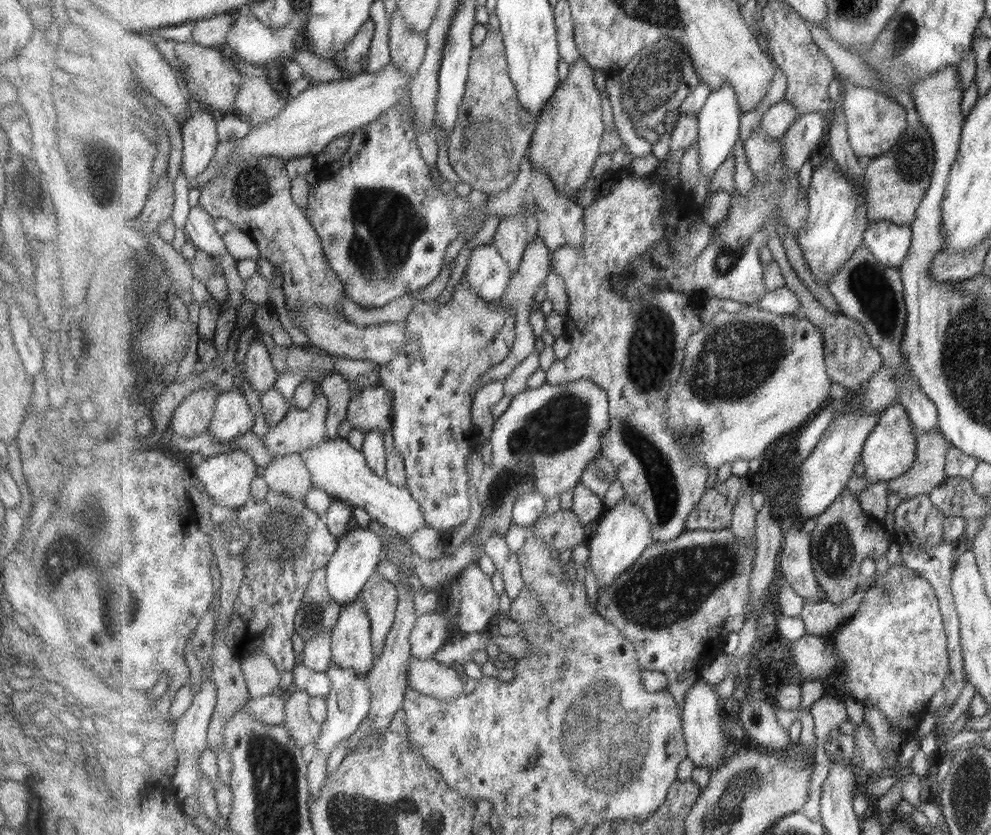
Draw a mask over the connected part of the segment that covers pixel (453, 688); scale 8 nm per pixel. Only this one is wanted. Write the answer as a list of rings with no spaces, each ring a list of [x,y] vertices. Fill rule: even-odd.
[[[411,655],[409,663],[409,686],[423,694],[439,698],[451,703],[459,695],[463,695],[465,681],[459,672],[437,659],[419,659]]]

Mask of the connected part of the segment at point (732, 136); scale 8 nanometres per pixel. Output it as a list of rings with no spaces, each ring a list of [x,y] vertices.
[[[731,84],[719,86],[719,90],[712,90],[705,106],[700,110],[698,154],[701,158],[701,174],[705,178],[711,178],[717,169],[733,154],[733,148],[739,140],[739,116],[741,116],[741,104],[735,88]]]

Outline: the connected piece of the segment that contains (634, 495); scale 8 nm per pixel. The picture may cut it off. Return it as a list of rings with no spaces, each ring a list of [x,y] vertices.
[[[661,160],[661,163],[657,166],[655,175],[659,176],[659,178],[655,178],[655,180],[650,180],[647,177],[638,178],[637,176],[632,176],[626,172],[621,174],[620,182],[614,182],[615,185],[611,188],[611,194],[609,194],[605,200],[596,200],[591,206],[585,209],[585,242],[583,242],[583,246],[577,248],[577,246],[567,244],[567,246],[553,250],[553,271],[564,279],[564,285],[567,288],[570,298],[569,310],[565,320],[567,320],[567,336],[569,336],[572,341],[572,352],[563,361],[555,360],[551,368],[546,372],[548,384],[565,385],[581,380],[582,382],[595,383],[603,389],[606,389],[607,393],[609,393],[611,426],[609,427],[609,432],[606,432],[606,436],[603,438],[601,456],[612,462],[616,473],[618,474],[618,480],[623,484],[626,493],[631,496],[631,500],[635,500],[634,504],[639,504],[639,506],[643,508],[643,512],[646,512],[647,518],[651,520],[651,526],[653,526],[651,527],[651,532],[654,533],[654,538],[658,542],[675,540],[675,538],[679,538],[679,536],[687,531],[687,518],[689,518],[691,512],[695,510],[695,506],[701,502],[703,495],[706,494],[706,491],[708,490],[707,476],[709,476],[709,470],[706,468],[707,464],[703,464],[703,460],[699,460],[699,456],[695,456],[695,452],[691,452],[689,438],[675,432],[675,428],[671,428],[669,421],[666,420],[666,408],[668,408],[668,405],[666,404],[666,393],[671,389],[673,384],[676,384],[676,381],[681,375],[682,365],[686,360],[685,348],[687,342],[695,335],[695,332],[700,332],[701,327],[703,327],[703,320],[701,317],[702,308],[699,305],[695,306],[695,302],[693,302],[693,298],[691,298],[691,293],[663,290],[663,288],[651,288],[649,292],[645,292],[645,294],[641,294],[641,296],[627,296],[625,292],[622,292],[622,290],[618,288],[619,279],[635,279],[635,275],[638,275],[638,272],[635,272],[635,269],[643,263],[643,259],[647,258],[647,253],[655,250],[655,245],[663,242],[663,239],[667,239],[667,242],[671,245],[671,253],[673,253],[675,261],[681,263],[681,265],[695,263],[695,259],[699,259],[699,255],[703,253],[705,247],[707,247],[707,245],[711,243],[711,239],[713,239],[711,238],[711,228],[709,228],[709,226],[695,226],[693,223],[685,223],[683,226],[677,226],[677,224],[683,220],[681,210],[677,210],[675,206],[673,206],[673,208],[667,208],[667,206],[665,206],[665,195],[667,195],[667,199],[671,201],[670,193],[667,192],[666,181],[663,180],[663,172],[661,172],[663,165],[665,165],[663,162],[665,161],[667,160]]]

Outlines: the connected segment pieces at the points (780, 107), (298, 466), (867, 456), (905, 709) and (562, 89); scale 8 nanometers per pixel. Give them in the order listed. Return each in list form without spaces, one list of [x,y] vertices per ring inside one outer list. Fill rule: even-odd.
[[[784,99],[769,107],[762,115],[760,124],[766,129],[766,136],[770,140],[782,140],[799,115],[799,110],[789,100]]]
[[[300,454],[276,456],[265,470],[263,478],[269,492],[289,493],[297,500],[305,498],[313,490],[310,471]]]
[[[899,401],[882,413],[876,426],[871,435],[867,437],[862,454],[862,464],[865,466],[865,477],[871,483],[888,483],[899,479],[914,467],[915,459],[918,458],[918,436],[906,409]]]
[[[903,562],[899,565],[890,566],[887,572],[883,575],[879,575],[875,581],[871,584],[871,587],[865,593],[865,597],[863,597],[863,604],[855,611],[855,613],[846,621],[846,624],[841,624],[830,637],[827,639],[831,640],[835,644],[835,648],[837,648],[837,656],[839,656],[839,667],[835,670],[839,673],[839,678],[843,678],[843,683],[841,684],[841,691],[845,694],[846,697],[851,696],[851,698],[855,698],[855,700],[859,700],[859,702],[870,702],[871,704],[875,704],[875,706],[879,706],[879,710],[886,714],[887,718],[891,720],[891,726],[893,726],[893,734],[895,734],[895,741],[893,743],[889,743],[889,751],[887,754],[883,754],[886,756],[887,760],[895,766],[895,760],[899,758],[899,754],[901,754],[901,746],[909,740],[914,731],[919,728],[919,724],[923,722],[923,718],[925,718],[925,714],[928,712],[929,702],[931,702],[931,698],[939,692],[939,690],[943,689],[943,684],[945,679],[949,674],[951,674],[951,665],[950,665],[950,649],[947,648],[947,633],[946,633],[946,622],[944,621],[944,617],[942,614],[942,609],[940,608],[940,600],[935,592],[935,587],[930,583],[926,577],[923,577],[917,570],[913,570],[905,565]]]
[[[583,58],[571,64],[567,78],[559,84],[550,104],[539,115],[538,127],[528,153],[531,164],[547,172],[555,182],[555,188],[571,199],[575,199],[577,192],[581,192],[594,176],[594,166],[602,155],[601,145],[606,130],[601,93],[595,81],[595,69],[589,61]]]

